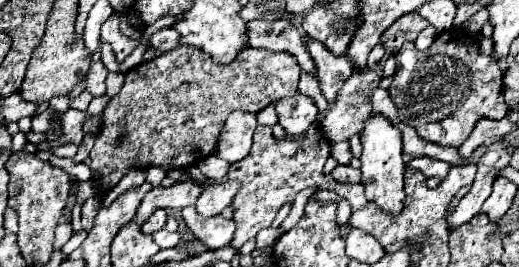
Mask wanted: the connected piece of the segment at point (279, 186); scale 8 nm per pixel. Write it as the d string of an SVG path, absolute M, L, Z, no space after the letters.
M263 125L257 127L251 153L245 159L233 163L229 169L229 175L227 175L229 179L241 181L241 185L243 185L241 191L233 199L237 229L235 229L231 247L241 249L241 245L245 241L255 237L261 229L269 227L273 223L277 211L281 209L281 205L295 201L297 193L309 185L319 185L321 189L331 189L331 191L339 193L341 197L345 197L351 203L353 211L367 205L365 189L361 185L343 185L343 183L337 183L331 175L329 177L323 175L323 165L329 159L329 149L331 149L327 139L323 137L323 131L311 127L301 137L286 135L282 139L276 139L273 135L267 136L268 129Z

